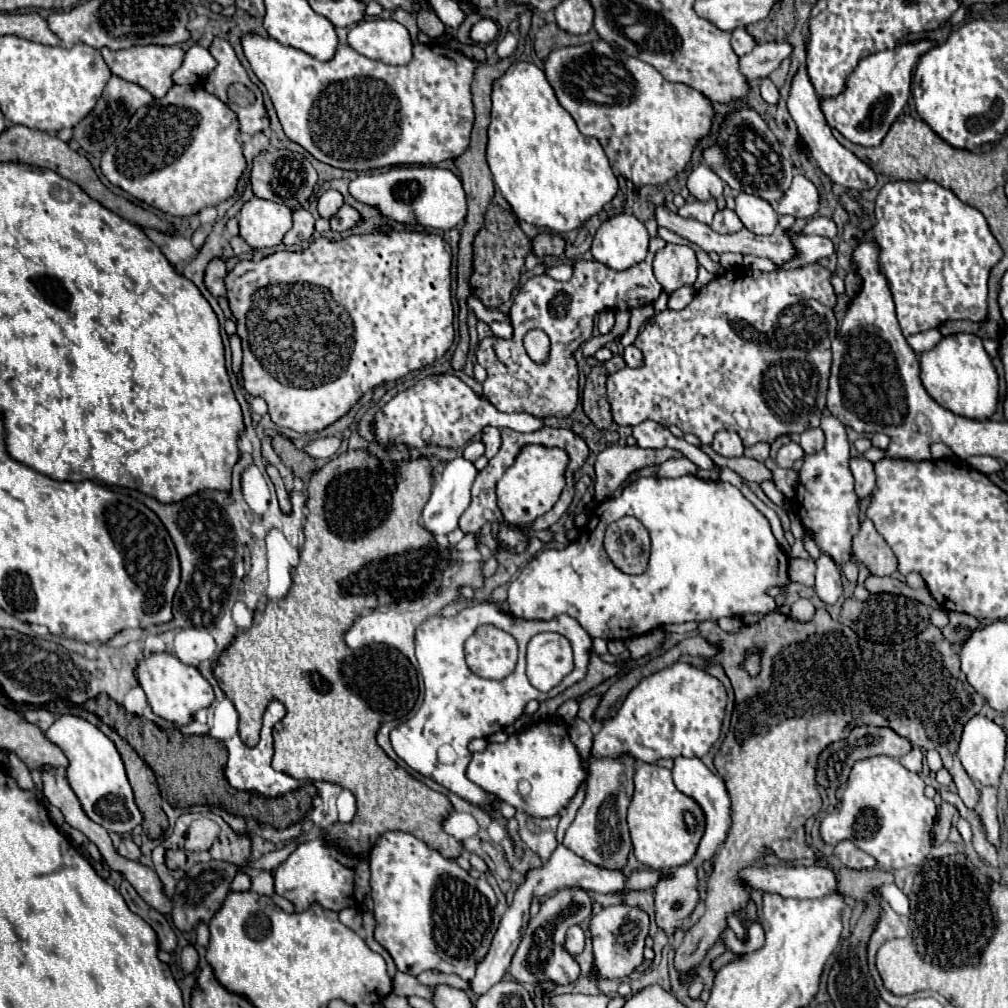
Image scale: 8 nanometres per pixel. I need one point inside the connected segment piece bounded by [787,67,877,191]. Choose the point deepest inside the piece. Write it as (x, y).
(844, 168)

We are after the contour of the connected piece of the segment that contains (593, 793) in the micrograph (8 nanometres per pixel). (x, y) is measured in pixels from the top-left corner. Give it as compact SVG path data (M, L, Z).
M631 757L589 759L587 797L563 839L563 845L567 849L593 865L601 865L603 869L625 869L629 853L633 851L625 821L627 807L633 795L633 765L635 761Z

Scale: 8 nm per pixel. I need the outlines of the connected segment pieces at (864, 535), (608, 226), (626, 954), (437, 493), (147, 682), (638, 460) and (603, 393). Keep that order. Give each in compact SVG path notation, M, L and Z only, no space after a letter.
M865 519L861 523L859 533L853 537L851 559L855 563L863 563L873 575L893 575L897 571L897 557L887 545L887 541L877 533L875 525Z
M621 213L597 229L591 253L599 263L621 271L643 261L647 245L649 233L645 225L637 217Z
M611 905L601 913L591 917L589 933L593 939L593 961L591 961L591 979L609 981L629 977L643 963L645 937L649 933L649 917L639 907L629 905Z
M455 457L453 461L447 463L439 483L433 485L431 497L429 497L429 501L423 509L423 515L421 515L421 525L429 533L447 535L459 527L459 517L469 507L469 501L471 501L471 485L475 481L475 475L477 475L477 469L473 467L471 461L467 461L463 457Z
M165 651L143 657L137 663L137 679L147 695L147 701L151 705L153 713L157 713L159 717L163 717L171 723L179 723L179 725L189 723L197 709L209 707L213 701L213 689L211 689L209 681L197 671L197 667L185 665L175 655L165 653Z
M609 445L597 455L595 461L595 497L597 501L609 499L615 489L633 473L649 465L661 465L667 459L683 457L681 451L677 449L643 449L639 445Z
M615 355L611 361L605 361L593 367L591 373L587 375L587 383L583 389L583 409L585 409L585 415L593 421L597 429L609 429L613 423L605 383L611 373L623 367L625 367L625 359L621 355Z

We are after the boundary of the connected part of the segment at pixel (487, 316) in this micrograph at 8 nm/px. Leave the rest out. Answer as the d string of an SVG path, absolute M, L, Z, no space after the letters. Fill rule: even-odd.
M471 295L471 297L467 299L467 305L469 305L469 309L477 315L479 321L491 323L491 321L507 321L507 319L509 319L507 315L503 315L503 313L499 313L499 311L491 311L491 309L487 309L475 295Z

